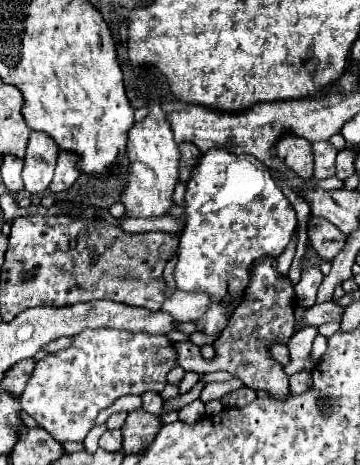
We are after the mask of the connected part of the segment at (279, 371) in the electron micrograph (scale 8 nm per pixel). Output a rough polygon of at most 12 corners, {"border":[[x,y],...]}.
{"border":[[261,257],[197,373],[227,371],[275,399],[289,377],[271,343],[289,345],[295,289]]}

